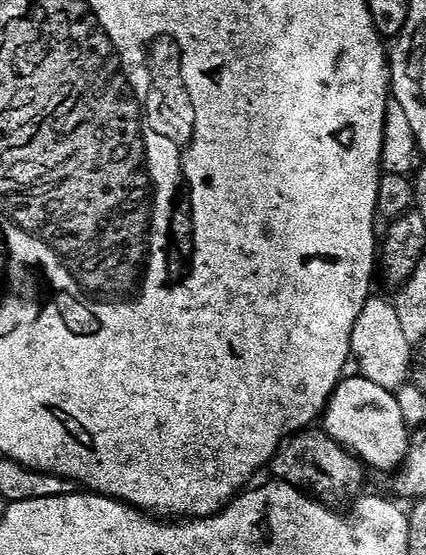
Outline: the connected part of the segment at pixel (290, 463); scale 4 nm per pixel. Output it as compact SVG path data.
M316 431L298 433L280 446L280 450L272 456L270 472L276 476L273 478L286 485L294 485L301 491L311 491L324 503L357 496L362 491L360 489L364 483L364 473L366 474L363 462L327 433L312 432Z

